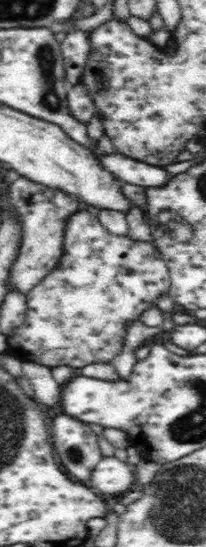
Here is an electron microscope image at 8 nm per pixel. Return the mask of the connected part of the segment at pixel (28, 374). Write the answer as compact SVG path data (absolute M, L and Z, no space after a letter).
M24 362L21 366L23 377L32 385L38 403L52 406L60 400L62 386L54 381L49 367L32 362Z

